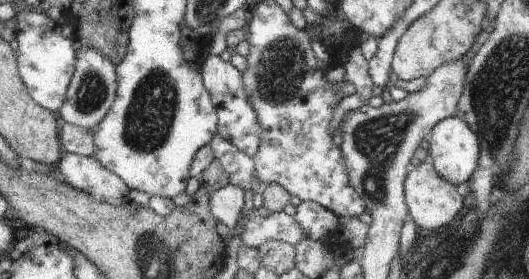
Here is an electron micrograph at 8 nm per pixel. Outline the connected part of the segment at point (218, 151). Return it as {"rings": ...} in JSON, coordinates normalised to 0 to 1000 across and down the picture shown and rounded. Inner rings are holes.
{"rings":[[[412,477],[405,487],[395,520],[401,527],[405,563],[416,577],[423,613],[431,620],[433,659],[446,663],[463,688],[473,681],[478,695],[495,685],[497,663],[484,613],[478,566],[473,566],[461,545],[431,513]]]}

